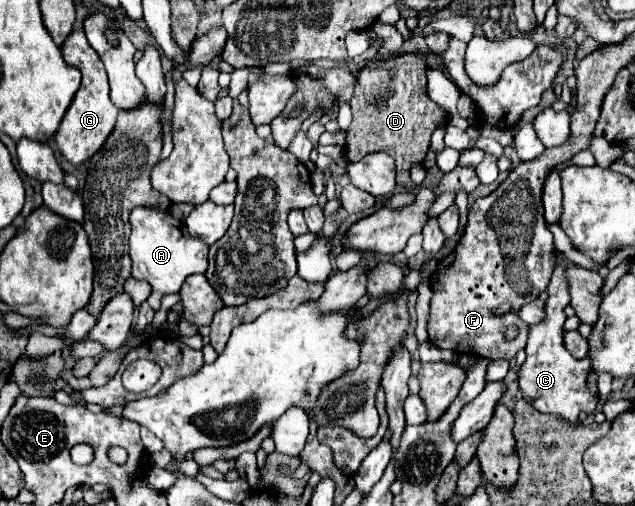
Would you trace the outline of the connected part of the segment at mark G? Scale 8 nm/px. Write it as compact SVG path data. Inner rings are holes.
M73 30L69 34L69 40L65 40L65 44L61 46L61 50L63 50L65 62L71 66L77 66L81 70L83 80L77 90L77 96L73 98L73 104L69 106L69 112L65 112L65 116L61 120L61 128L57 128L57 136L53 136L53 138L55 138L55 144L61 150L61 154L71 164L81 164L103 146L105 138L109 136L109 132L115 126L115 118L117 118L119 110L113 108L113 102L109 100L109 84L107 84L105 68L97 56L97 52L93 52L89 42L85 40L85 32Z

